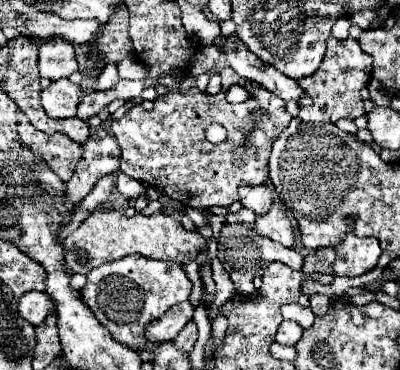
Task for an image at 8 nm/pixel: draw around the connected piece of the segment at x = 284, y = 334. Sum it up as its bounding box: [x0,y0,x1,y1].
[275,320,301,346]

